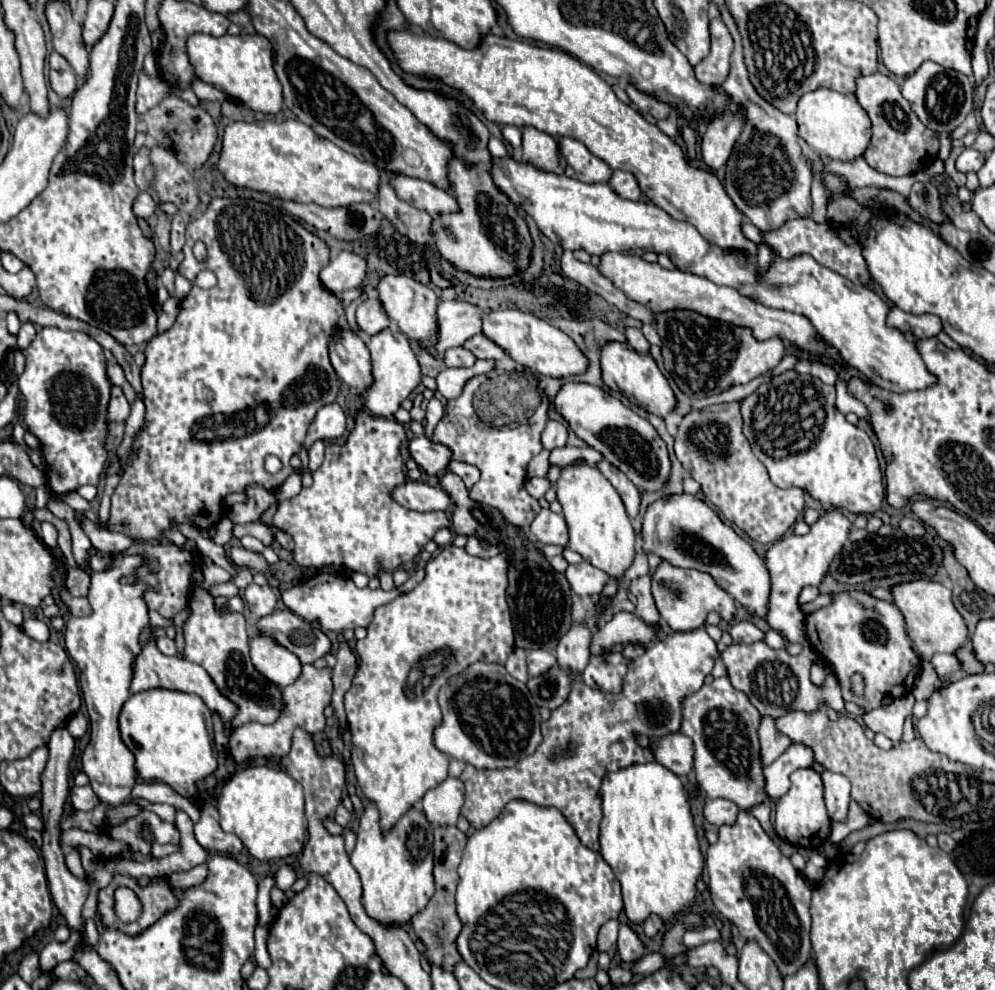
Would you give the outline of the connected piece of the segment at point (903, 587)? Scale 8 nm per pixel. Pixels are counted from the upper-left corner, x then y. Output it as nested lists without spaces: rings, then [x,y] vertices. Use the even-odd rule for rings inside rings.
[[[915,579],[893,585],[891,595],[895,599],[897,609],[905,617],[905,631],[923,663],[927,663],[933,653],[955,653],[955,649],[959,649],[969,639],[965,621],[953,607],[951,591],[945,585],[931,579]]]

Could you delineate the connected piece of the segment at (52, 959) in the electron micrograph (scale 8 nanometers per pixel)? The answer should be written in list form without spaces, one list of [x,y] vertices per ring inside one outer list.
[[[71,931],[71,937],[65,943],[51,941],[49,945],[45,945],[43,951],[39,953],[41,973],[51,973],[57,967],[57,963],[69,961],[71,951],[75,951],[75,939],[79,939],[79,931]]]

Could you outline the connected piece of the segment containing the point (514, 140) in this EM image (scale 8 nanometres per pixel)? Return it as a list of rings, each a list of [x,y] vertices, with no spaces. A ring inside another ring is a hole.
[[[505,125],[503,127],[503,137],[505,141],[509,141],[513,145],[513,149],[519,149],[521,147],[521,129],[515,127],[515,125]]]

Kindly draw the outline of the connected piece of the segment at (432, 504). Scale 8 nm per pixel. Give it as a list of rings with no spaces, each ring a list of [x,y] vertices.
[[[407,479],[391,491],[391,497],[401,507],[413,511],[447,511],[451,507],[451,499],[443,489],[431,487],[423,481]]]

